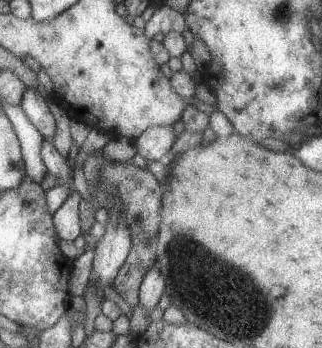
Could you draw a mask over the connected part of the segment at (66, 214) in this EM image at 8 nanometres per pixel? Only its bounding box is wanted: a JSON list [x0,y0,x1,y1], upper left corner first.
[52,190,82,241]

